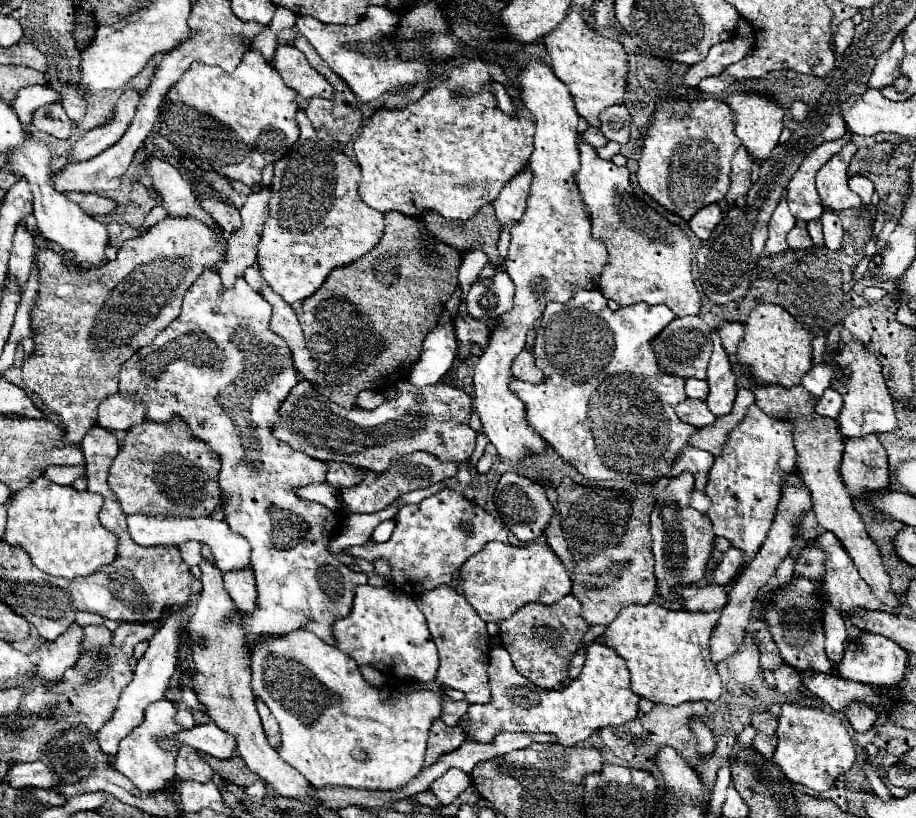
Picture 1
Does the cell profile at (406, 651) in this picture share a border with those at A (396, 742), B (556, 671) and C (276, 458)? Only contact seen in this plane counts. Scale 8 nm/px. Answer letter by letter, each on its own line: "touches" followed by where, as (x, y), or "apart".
A: touches (346, 654)
B: apart
C: touches (347, 615)

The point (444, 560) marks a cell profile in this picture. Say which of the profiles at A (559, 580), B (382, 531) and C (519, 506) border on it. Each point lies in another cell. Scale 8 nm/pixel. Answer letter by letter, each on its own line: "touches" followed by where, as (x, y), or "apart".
A: touches (480, 550)
B: touches (389, 537)
C: touches (502, 525)

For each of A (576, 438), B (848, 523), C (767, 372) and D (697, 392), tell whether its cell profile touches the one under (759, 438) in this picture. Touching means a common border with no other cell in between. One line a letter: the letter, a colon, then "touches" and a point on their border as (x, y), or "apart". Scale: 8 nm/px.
A: touches (707, 483)
B: touches (790, 425)
C: apart
D: apart

